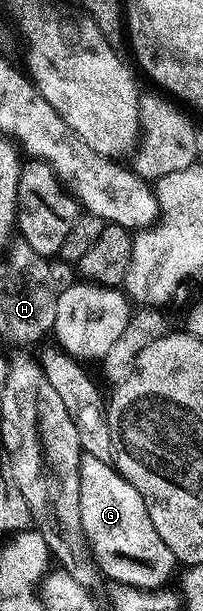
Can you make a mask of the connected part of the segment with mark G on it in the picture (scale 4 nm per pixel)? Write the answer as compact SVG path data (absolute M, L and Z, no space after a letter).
M82 455L79 470L79 505L88 548L93 552L106 581L114 580L117 586L144 590L164 589L169 584L168 580L172 578L173 571L175 571L174 576L178 571L179 562L175 554L167 550L167 542L163 542L163 538L155 534L155 528L151 526L151 518L147 514L139 490L135 490L135 486L131 486L127 478L120 476L110 461Z

